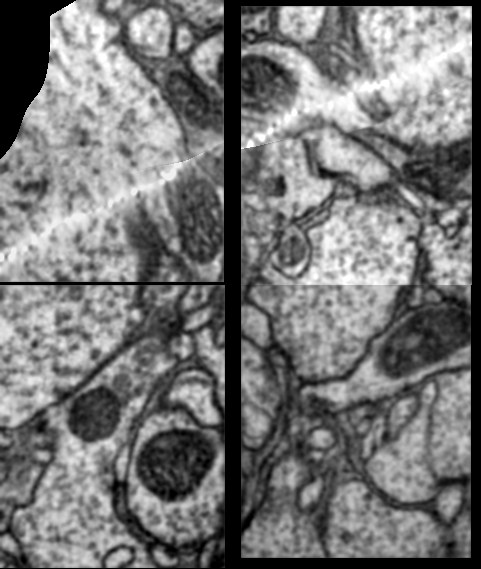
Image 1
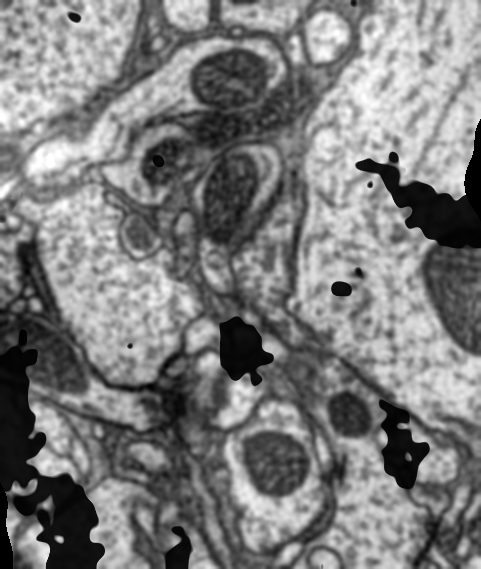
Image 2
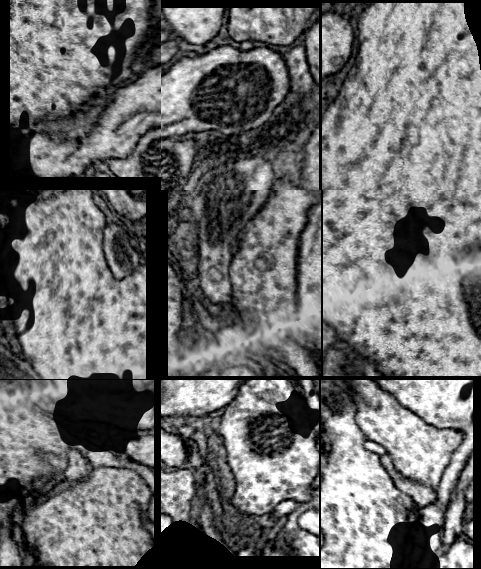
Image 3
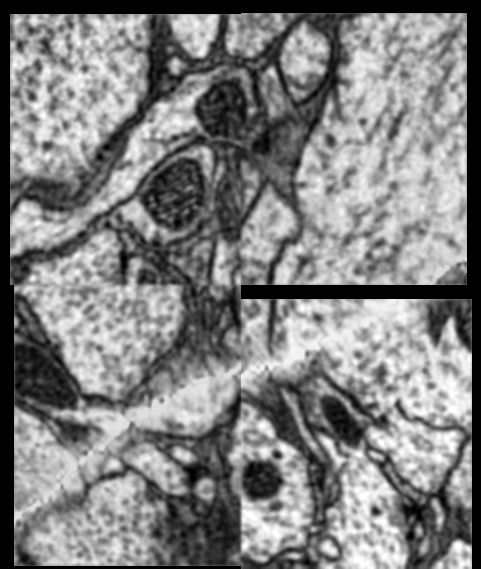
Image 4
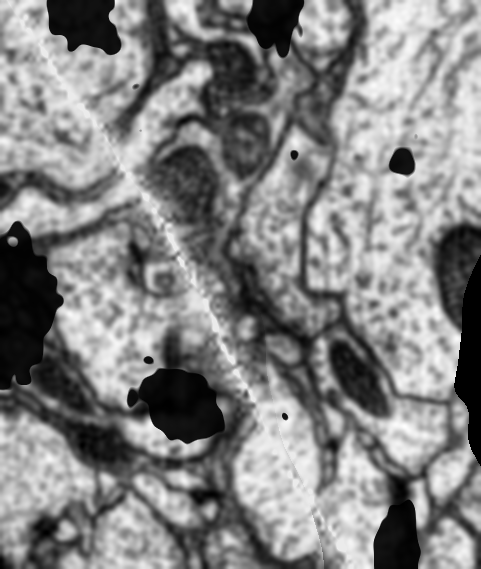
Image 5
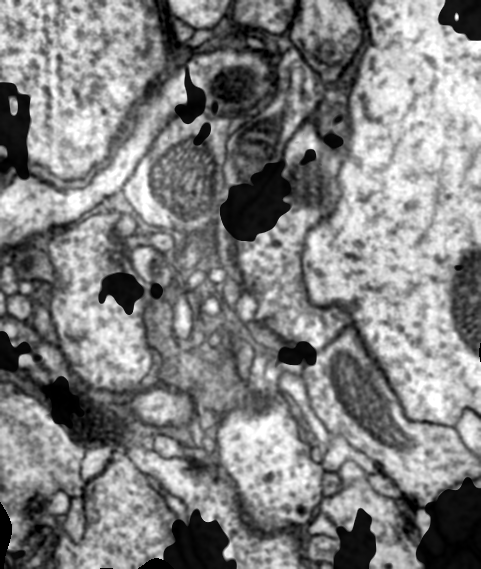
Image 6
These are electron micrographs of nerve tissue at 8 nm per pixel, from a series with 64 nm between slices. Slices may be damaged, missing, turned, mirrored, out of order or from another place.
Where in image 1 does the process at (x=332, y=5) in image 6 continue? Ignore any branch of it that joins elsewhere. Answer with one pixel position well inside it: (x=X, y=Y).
(x=150, y=33)

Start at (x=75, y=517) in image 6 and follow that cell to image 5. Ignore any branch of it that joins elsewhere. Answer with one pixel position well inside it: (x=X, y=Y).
(x=86, y=526)

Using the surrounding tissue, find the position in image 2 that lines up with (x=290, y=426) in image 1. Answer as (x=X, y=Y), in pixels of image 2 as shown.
(x=162, y=435)

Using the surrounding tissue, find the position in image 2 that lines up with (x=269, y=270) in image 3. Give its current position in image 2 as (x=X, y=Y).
(x=271, y=253)

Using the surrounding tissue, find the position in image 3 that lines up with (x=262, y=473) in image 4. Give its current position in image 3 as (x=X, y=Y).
(x=274, y=428)

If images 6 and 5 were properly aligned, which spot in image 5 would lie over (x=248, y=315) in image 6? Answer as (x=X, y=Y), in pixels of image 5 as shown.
(x=253, y=327)

